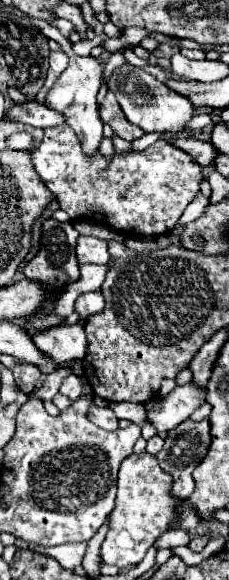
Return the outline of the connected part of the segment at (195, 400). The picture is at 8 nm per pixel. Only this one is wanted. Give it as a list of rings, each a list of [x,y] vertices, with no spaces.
[[[185,383],[181,387],[175,387],[167,397],[161,399],[161,403],[157,407],[147,411],[147,419],[159,431],[171,431],[181,421],[191,417],[191,413],[207,401],[205,391],[207,391],[207,387],[199,387],[193,383]]]

